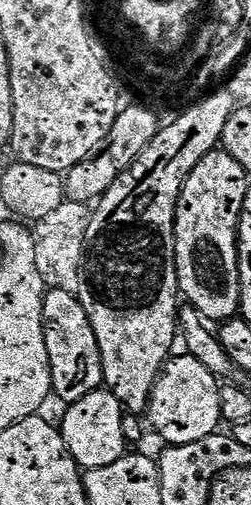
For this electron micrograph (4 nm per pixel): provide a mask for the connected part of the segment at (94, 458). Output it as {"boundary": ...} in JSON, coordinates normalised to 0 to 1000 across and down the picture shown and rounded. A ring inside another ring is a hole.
{"boundary":[[[398,766],[339,782],[339,790],[279,796],[263,810],[243,855],[319,931],[434,925],[434,917],[466,917],[510,895],[514,879],[486,851],[494,806],[422,768]]]}

